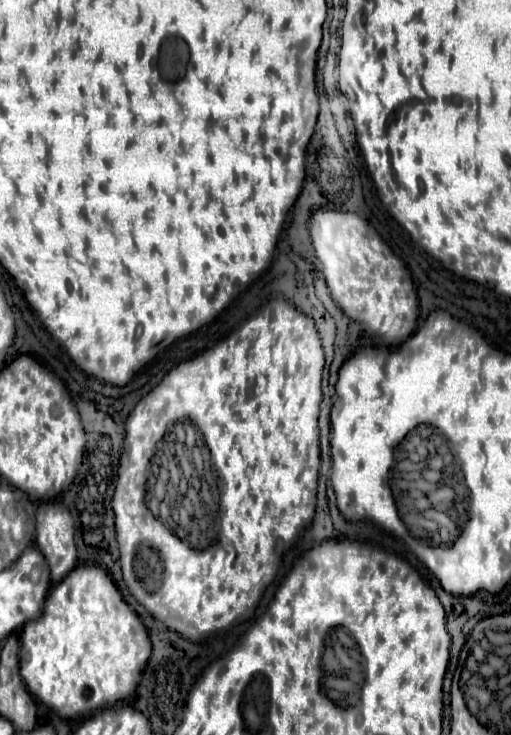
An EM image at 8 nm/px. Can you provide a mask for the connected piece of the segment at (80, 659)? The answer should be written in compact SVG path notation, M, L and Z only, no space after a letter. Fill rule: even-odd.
M76 566L60 582L52 582L42 614L20 632L20 674L28 690L62 718L84 718L98 708L134 696L140 674L150 658L148 632L136 612L124 602L102 566Z

